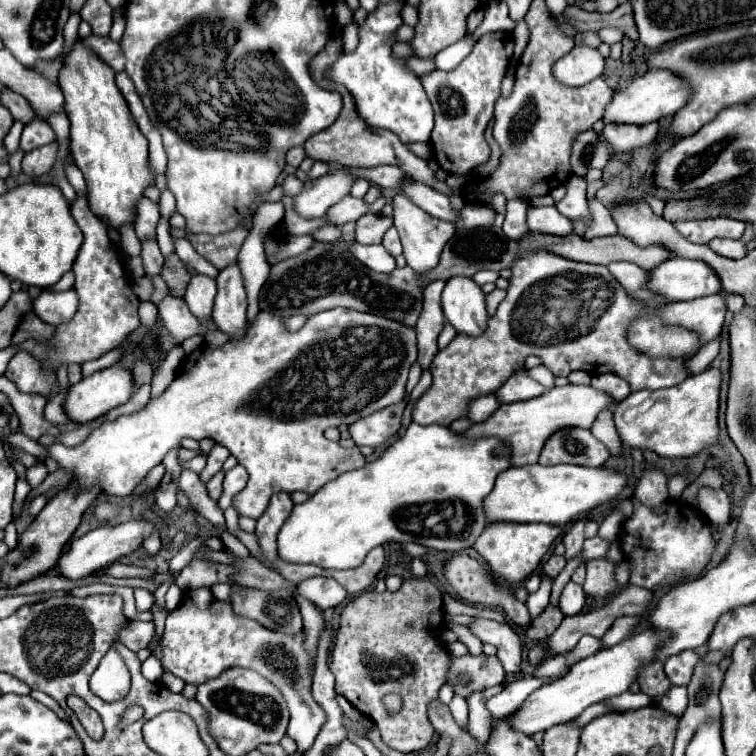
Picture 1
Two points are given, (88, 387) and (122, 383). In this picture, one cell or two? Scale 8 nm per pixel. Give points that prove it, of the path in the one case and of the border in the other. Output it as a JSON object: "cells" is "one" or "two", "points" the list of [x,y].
{"cells":"one","points":[[104,387]]}

